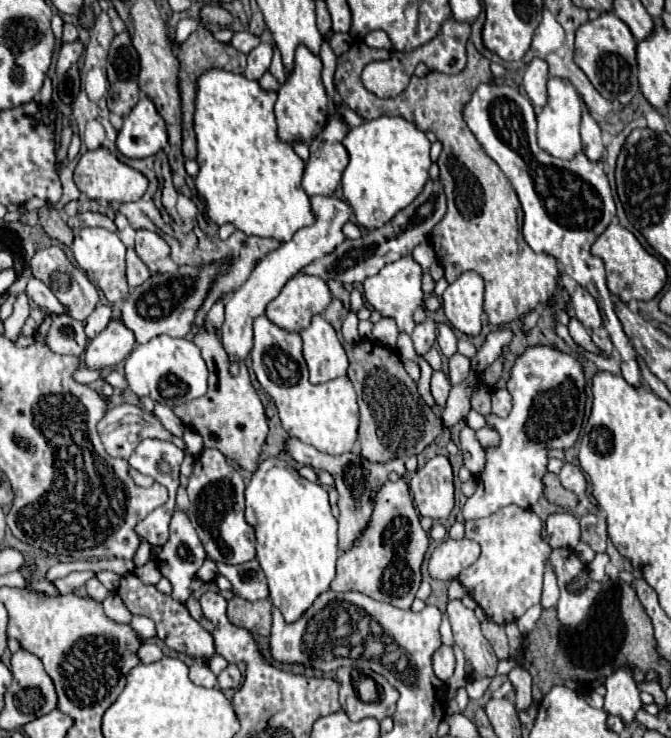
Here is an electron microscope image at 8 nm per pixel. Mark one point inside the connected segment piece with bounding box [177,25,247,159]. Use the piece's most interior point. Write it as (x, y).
(201, 52)

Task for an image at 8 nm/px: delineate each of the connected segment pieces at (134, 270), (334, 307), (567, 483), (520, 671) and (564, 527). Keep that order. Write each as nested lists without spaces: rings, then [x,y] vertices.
[[[129,247],[127,249],[127,283],[129,287],[139,287],[145,279],[151,277],[151,271],[147,269],[147,265],[137,257],[135,249]]]
[[[333,299],[333,301],[329,303],[327,311],[325,311],[325,319],[327,319],[327,321],[337,329],[337,333],[339,333],[339,327],[341,327],[341,323],[343,323],[343,319],[345,319],[347,313],[349,313],[349,311],[347,311],[347,307],[343,305],[343,301]]]
[[[573,463],[563,465],[563,469],[559,473],[559,479],[561,479],[561,485],[565,489],[569,489],[569,491],[573,491],[577,495],[585,493],[585,489],[587,489],[587,481],[585,481],[581,469],[577,465],[573,465]]]
[[[522,666],[515,667],[509,673],[511,683],[515,683],[515,707],[517,711],[525,711],[531,707],[531,674]]]
[[[549,515],[547,519],[547,543],[551,549],[575,549],[579,539],[581,539],[581,529],[579,529],[579,519],[573,515]]]

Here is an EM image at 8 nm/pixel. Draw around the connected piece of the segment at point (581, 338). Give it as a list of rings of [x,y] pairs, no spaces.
[[[573,317],[571,319],[571,323],[569,323],[569,335],[573,337],[573,341],[579,345],[579,347],[583,347],[585,351],[589,351],[589,353],[595,353],[595,355],[601,355],[601,351],[599,351],[599,347],[591,341],[591,335],[589,335],[589,331]]]

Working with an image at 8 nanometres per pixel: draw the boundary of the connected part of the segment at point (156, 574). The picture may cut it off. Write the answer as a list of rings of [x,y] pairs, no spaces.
[[[147,561],[143,567],[135,569],[135,575],[145,583],[145,585],[157,585],[157,581],[161,579],[161,571],[157,567],[157,563]]]

